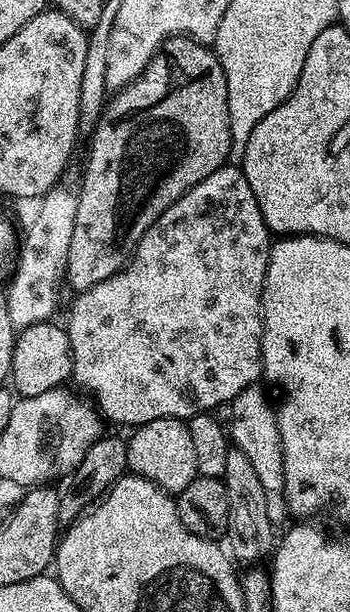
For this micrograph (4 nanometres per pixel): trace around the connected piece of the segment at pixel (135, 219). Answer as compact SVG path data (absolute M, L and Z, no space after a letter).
M171 36L160 46L156 57L146 66L143 72L133 84L127 84L123 90L115 93L104 106L104 113L94 125L91 133L92 146L88 150L88 165L84 168L84 181L78 184L78 218L74 218L74 238L70 238L70 254L66 269L66 284L73 288L73 293L85 292L90 286L98 286L98 282L106 282L114 274L118 274L121 268L132 259L132 253L136 251L136 243L158 222L158 218L182 194L186 194L202 178L210 178L214 170L225 167L228 164L228 155L232 149L232 135L230 134L230 114L226 102L226 74L218 62L215 51L207 44L200 44L197 40L191 40L188 36Z

